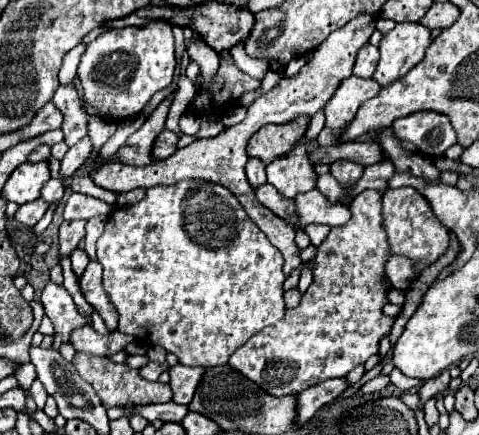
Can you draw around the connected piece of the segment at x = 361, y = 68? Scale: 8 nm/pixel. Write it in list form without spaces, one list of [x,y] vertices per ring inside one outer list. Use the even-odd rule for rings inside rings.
[[[372,44],[362,46],[358,52],[358,58],[356,58],[356,64],[354,64],[354,76],[372,78],[376,64],[378,64],[378,58],[380,58],[380,52],[376,46],[372,46]]]

